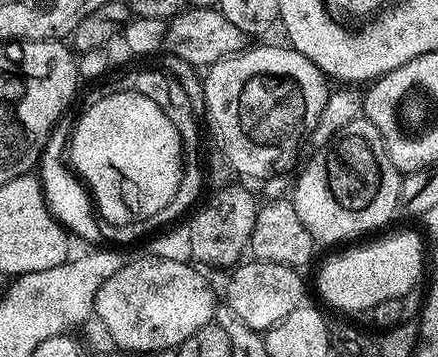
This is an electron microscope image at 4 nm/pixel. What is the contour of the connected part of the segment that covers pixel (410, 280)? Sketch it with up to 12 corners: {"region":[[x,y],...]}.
{"region":[[414,231],[334,255],[318,291],[365,311],[419,286]]}

